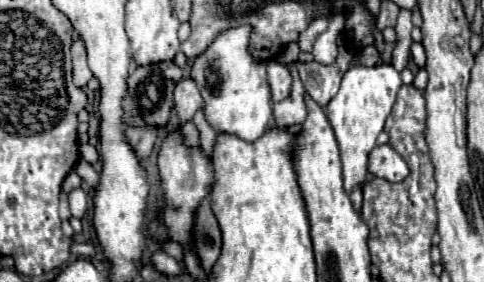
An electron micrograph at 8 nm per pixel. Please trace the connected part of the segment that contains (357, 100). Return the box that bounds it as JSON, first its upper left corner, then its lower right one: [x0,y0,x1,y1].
[325,65,401,193]

